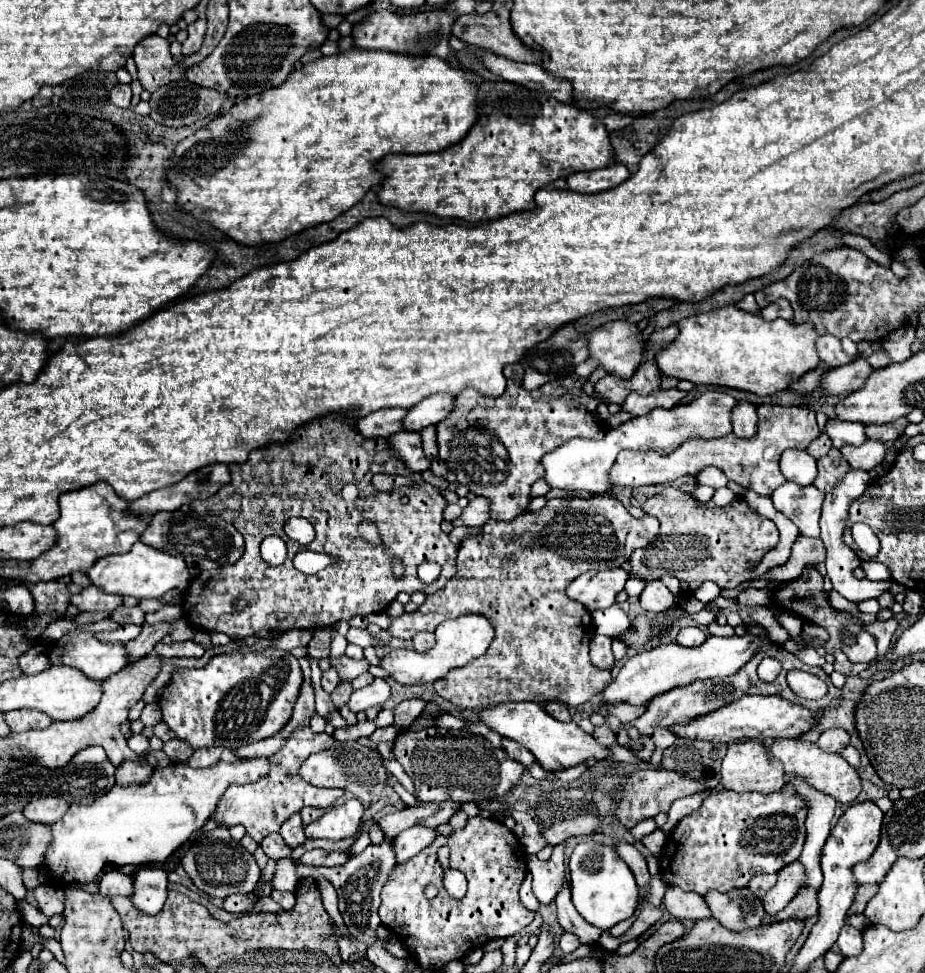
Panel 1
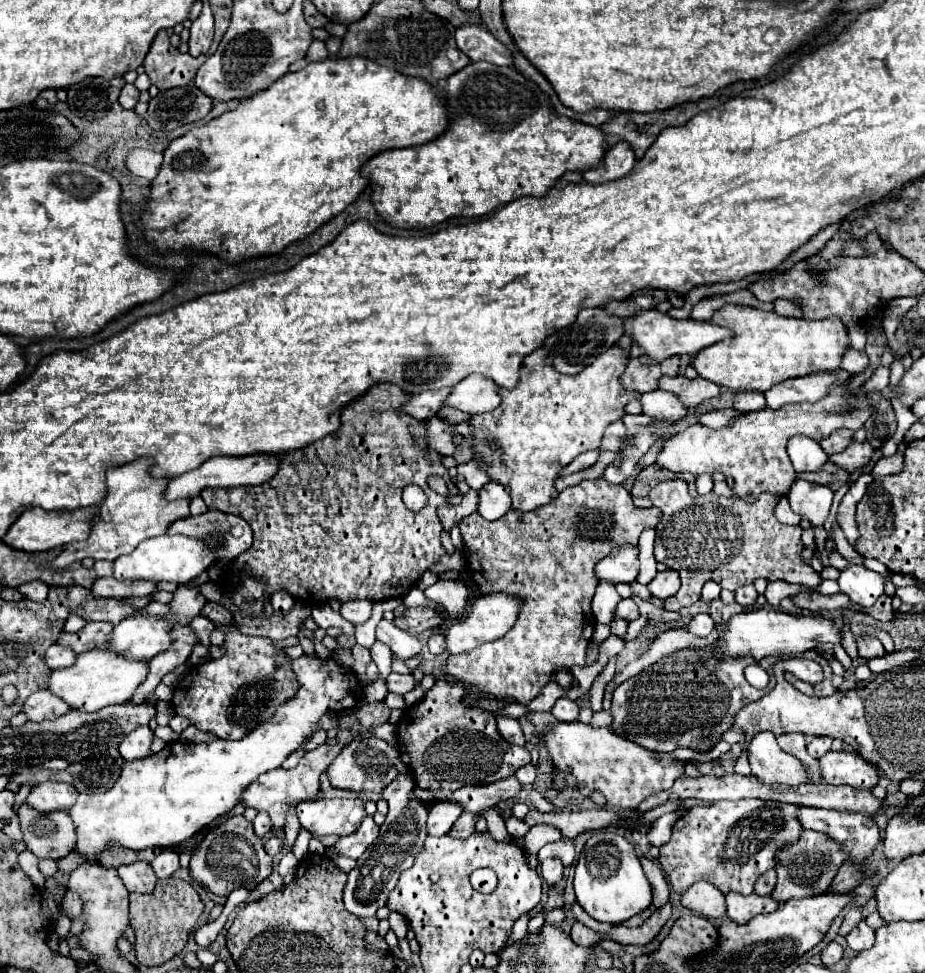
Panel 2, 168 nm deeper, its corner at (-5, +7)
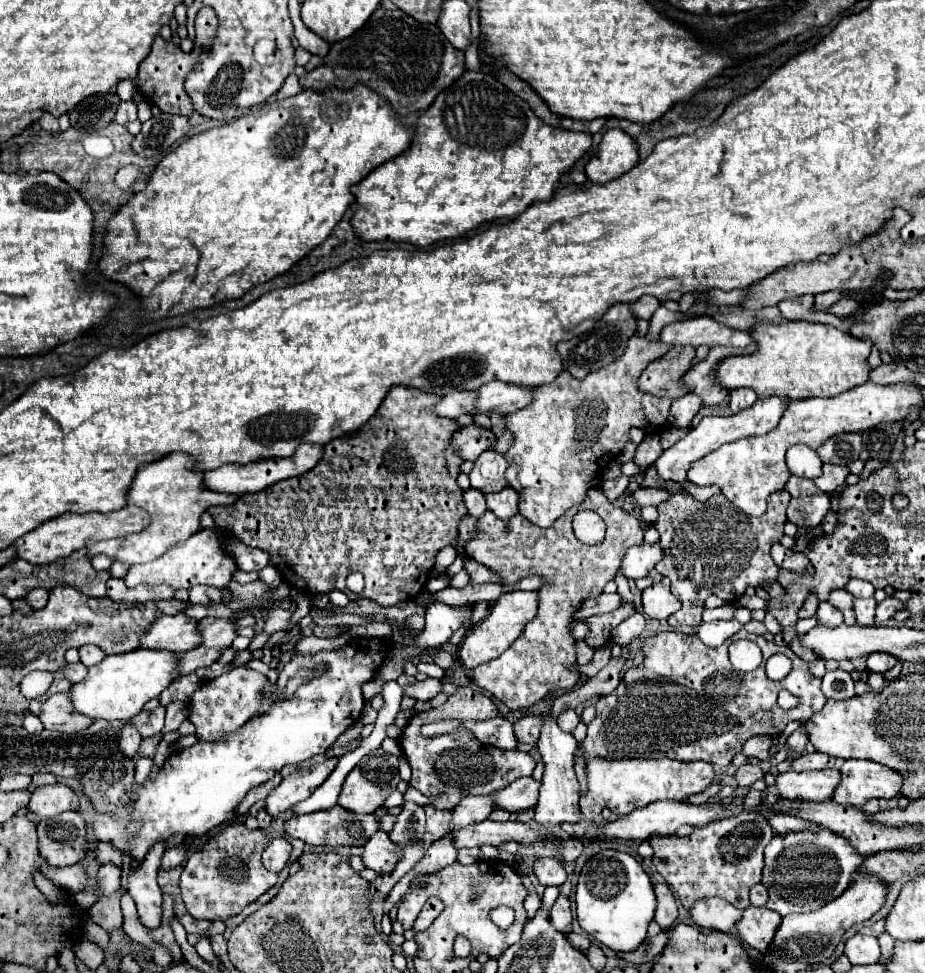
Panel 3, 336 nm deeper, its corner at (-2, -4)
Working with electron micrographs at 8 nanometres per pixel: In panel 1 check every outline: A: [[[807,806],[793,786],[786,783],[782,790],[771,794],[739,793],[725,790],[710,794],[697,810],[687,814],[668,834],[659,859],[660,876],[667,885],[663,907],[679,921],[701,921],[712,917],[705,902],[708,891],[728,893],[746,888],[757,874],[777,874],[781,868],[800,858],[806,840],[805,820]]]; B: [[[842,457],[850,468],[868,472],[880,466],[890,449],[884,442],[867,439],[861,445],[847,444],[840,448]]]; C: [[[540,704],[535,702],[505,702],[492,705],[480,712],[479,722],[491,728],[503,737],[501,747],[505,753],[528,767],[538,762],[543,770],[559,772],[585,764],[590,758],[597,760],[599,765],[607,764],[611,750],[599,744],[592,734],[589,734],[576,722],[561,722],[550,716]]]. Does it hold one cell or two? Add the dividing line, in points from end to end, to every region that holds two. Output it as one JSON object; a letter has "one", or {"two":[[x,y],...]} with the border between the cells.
{"A":{"two":[[667,885],[675,885],[685,891],[694,891],[703,896]]},"B":"one","C":{"two":[[503,737],[520,743],[536,760]]}}

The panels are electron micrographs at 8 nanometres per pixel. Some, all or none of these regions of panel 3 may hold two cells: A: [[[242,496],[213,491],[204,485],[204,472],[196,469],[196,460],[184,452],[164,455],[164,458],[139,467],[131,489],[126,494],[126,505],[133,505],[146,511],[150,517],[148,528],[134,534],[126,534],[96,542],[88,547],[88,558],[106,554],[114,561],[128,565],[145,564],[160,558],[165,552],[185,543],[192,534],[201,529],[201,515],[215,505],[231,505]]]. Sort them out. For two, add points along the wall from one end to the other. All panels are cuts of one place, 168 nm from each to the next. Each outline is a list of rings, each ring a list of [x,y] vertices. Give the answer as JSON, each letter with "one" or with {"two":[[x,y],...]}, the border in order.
{"A":"one"}

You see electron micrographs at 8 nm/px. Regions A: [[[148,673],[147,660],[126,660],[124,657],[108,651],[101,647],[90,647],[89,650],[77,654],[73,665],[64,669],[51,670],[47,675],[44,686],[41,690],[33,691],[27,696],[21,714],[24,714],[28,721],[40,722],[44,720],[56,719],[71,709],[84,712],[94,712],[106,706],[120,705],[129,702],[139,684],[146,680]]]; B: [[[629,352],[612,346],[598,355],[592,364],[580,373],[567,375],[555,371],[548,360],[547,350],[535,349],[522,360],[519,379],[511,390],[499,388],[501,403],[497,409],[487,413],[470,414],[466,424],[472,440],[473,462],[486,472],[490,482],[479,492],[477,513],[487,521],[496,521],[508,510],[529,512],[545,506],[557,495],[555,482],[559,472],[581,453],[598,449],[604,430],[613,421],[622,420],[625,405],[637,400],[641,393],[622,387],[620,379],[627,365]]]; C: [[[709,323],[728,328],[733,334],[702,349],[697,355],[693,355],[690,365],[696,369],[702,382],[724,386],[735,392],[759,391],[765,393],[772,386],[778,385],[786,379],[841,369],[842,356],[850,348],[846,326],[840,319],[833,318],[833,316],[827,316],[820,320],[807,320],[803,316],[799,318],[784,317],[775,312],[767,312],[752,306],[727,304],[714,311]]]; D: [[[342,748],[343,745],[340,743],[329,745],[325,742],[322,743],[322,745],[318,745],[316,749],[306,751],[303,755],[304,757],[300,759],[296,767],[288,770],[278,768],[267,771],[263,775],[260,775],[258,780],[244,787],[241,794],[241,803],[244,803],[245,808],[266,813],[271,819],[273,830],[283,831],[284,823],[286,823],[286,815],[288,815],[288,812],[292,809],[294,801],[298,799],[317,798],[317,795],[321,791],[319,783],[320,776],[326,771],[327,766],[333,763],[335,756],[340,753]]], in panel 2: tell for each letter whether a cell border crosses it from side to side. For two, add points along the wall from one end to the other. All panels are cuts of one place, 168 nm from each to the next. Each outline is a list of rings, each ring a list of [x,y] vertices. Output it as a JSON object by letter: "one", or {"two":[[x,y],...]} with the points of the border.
{"A":{"two":[[42,689],[49,690],[59,696],[71,708]]},"B":{"two":[[490,481],[500,482],[508,490],[511,507]]},"C":"one","D":"one"}

